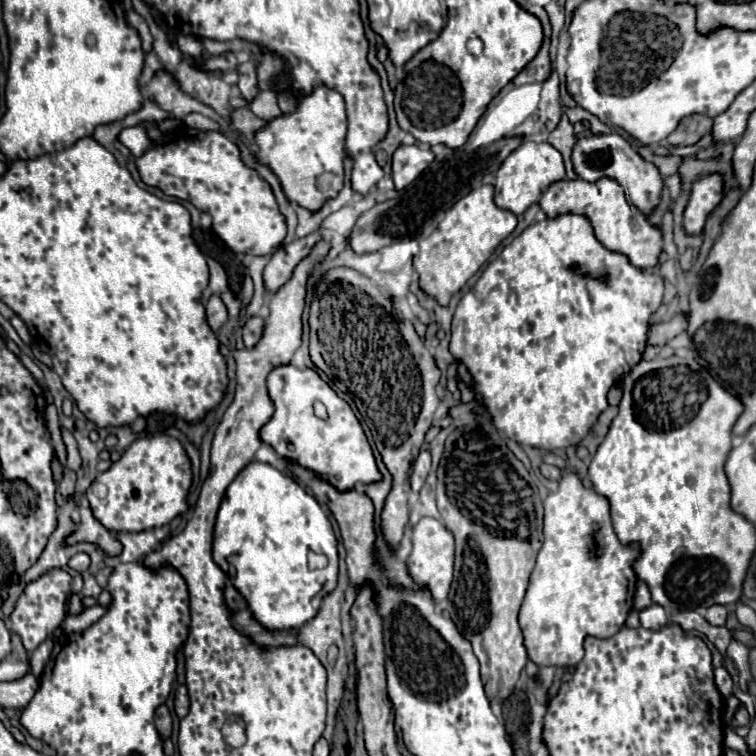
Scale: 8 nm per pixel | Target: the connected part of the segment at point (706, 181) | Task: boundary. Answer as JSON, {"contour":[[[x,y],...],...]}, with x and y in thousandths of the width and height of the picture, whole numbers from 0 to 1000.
{"contour":[[[951,230],[925,235],[917,243],[917,254],[903,286],[903,299],[909,310],[927,310],[935,286],[956,265],[956,238]]]}

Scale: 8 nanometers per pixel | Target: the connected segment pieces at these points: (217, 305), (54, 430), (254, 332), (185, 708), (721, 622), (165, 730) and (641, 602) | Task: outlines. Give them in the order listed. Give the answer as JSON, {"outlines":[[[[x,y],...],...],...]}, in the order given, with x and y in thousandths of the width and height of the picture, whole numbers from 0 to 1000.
{"outlines":[[[[290,392],[276,394],[271,405],[271,415],[274,415],[274,429],[279,434],[292,434],[300,426],[300,407]]],[[[71,534],[62,536],[60,541],[60,558],[67,577],[69,590],[73,590],[73,598],[83,616],[86,616],[89,595],[86,595],[86,587],[83,587],[78,550]]],[[[332,418],[321,429],[321,455],[324,455],[324,460],[335,460],[343,452],[345,439],[348,439],[348,421],[345,418]]],[[[237,907],[234,915],[231,915],[231,944],[237,950],[247,947],[250,942],[250,921],[247,921],[247,910],[245,907]]],[[[946,799],[946,802],[935,804],[933,817],[935,817],[935,823],[938,823],[940,828],[959,828],[959,820],[962,820],[962,804]]],[[[210,934],[205,942],[205,963],[216,979],[221,979],[226,974],[226,947],[218,934]]],[[[843,770],[843,783],[840,783],[840,794],[837,794],[837,804],[843,807],[851,807],[856,802],[861,802],[864,794],[861,794],[861,786],[858,786],[858,778],[853,770]]]]}

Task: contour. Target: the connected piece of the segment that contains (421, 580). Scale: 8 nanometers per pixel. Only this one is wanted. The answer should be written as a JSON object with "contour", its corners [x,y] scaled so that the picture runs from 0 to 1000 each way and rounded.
{"contour":[[[557,685],[552,690],[552,696],[546,698],[546,728],[541,735],[541,759],[549,765],[552,772],[562,772],[575,796],[591,791],[594,778],[597,778],[597,767],[599,767],[599,706],[589,698],[589,693],[583,688],[575,685]]]}

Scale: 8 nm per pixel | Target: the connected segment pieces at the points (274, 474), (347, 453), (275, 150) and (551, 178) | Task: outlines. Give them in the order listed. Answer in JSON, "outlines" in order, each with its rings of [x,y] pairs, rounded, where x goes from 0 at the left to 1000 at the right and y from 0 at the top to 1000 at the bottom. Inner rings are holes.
{"outlines":[[[[332,611],[303,640],[292,669],[295,672],[290,675],[284,693],[282,741],[321,786],[335,817],[353,833],[382,833],[406,825],[419,812],[427,788],[433,788],[447,770],[446,714],[438,690],[419,661],[409,656],[398,640],[372,627],[366,619],[345,611]],[[409,730],[433,733],[435,749],[430,754],[409,754]]],[[[369,484],[364,487],[356,497],[353,497],[353,516],[356,516],[356,524],[361,529],[361,537],[364,537],[364,548],[358,550],[358,556],[345,566],[343,571],[343,579],[356,587],[372,606],[382,608],[382,611],[390,611],[411,624],[417,624],[425,635],[435,638],[438,643],[443,643],[448,651],[459,651],[464,648],[472,638],[478,640],[493,640],[493,638],[504,638],[504,624],[496,614],[496,603],[493,603],[493,595],[485,585],[485,577],[472,556],[472,550],[467,548],[467,542],[462,540],[462,534],[456,529],[451,529],[438,513],[433,505],[427,505],[422,500],[422,495],[417,489],[393,489],[390,484]],[[417,529],[425,529],[430,537],[433,537],[433,545],[435,545],[435,553],[433,556],[422,556],[417,548],[414,548],[414,532]]],[[[422,114],[409,127],[396,130],[393,143],[385,151],[358,159],[340,175],[340,209],[369,233],[385,267],[398,270],[406,278],[422,278],[433,262],[443,262],[454,249],[456,175],[459,153],[454,127],[438,116]]],[[[697,185],[663,217],[655,241],[655,270],[679,283],[692,283],[702,270],[713,265],[718,251],[739,238],[747,238],[747,220],[742,204],[724,188]]]]}

